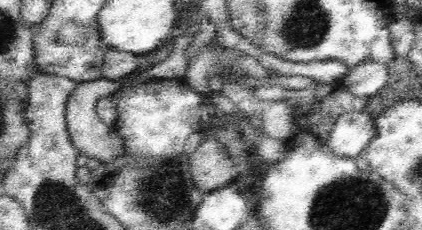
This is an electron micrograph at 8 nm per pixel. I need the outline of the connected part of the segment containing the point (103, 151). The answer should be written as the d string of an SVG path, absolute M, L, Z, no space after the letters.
M98 78L97 80L77 83L75 90L71 92L66 106L67 131L80 155L107 164L114 163L117 158L126 155L127 144L125 140L113 125L103 122L96 111L96 102L99 98L118 92L121 86L119 81Z

